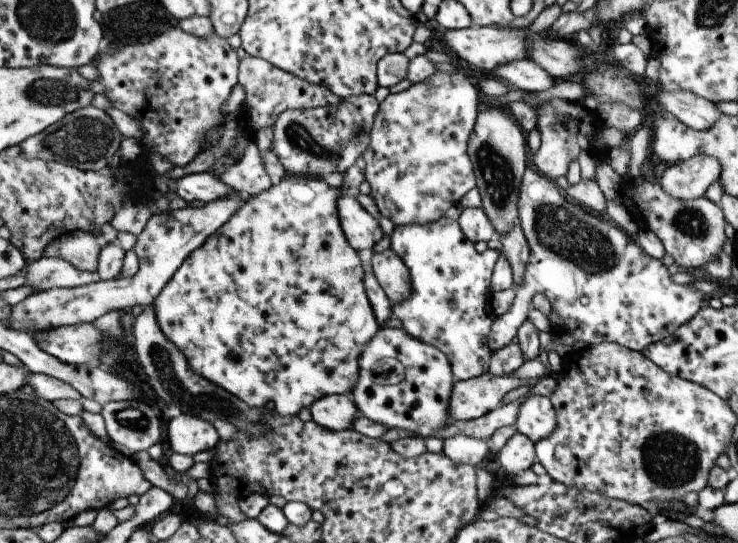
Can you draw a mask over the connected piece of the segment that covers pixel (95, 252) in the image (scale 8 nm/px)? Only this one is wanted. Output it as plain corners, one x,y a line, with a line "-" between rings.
73,230
52,240
44,250
44,257
62,258
80,272
97,272
98,257
103,247
101,232

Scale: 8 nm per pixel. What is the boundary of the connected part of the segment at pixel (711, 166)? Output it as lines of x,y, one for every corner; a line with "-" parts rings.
698,155
667,166
660,180
660,188
674,200
694,200
704,196
706,189
720,176
720,162
716,158

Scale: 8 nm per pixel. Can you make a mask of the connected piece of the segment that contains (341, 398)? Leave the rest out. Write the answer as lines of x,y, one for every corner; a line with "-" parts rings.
351,394
324,396
311,404
309,409
314,422
332,432
352,429
352,422
359,416

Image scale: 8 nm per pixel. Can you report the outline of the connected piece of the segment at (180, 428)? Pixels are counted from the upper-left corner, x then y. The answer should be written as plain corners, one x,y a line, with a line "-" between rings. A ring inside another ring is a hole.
182,413
168,420
168,444
178,454
194,456
219,445
216,429
211,422

